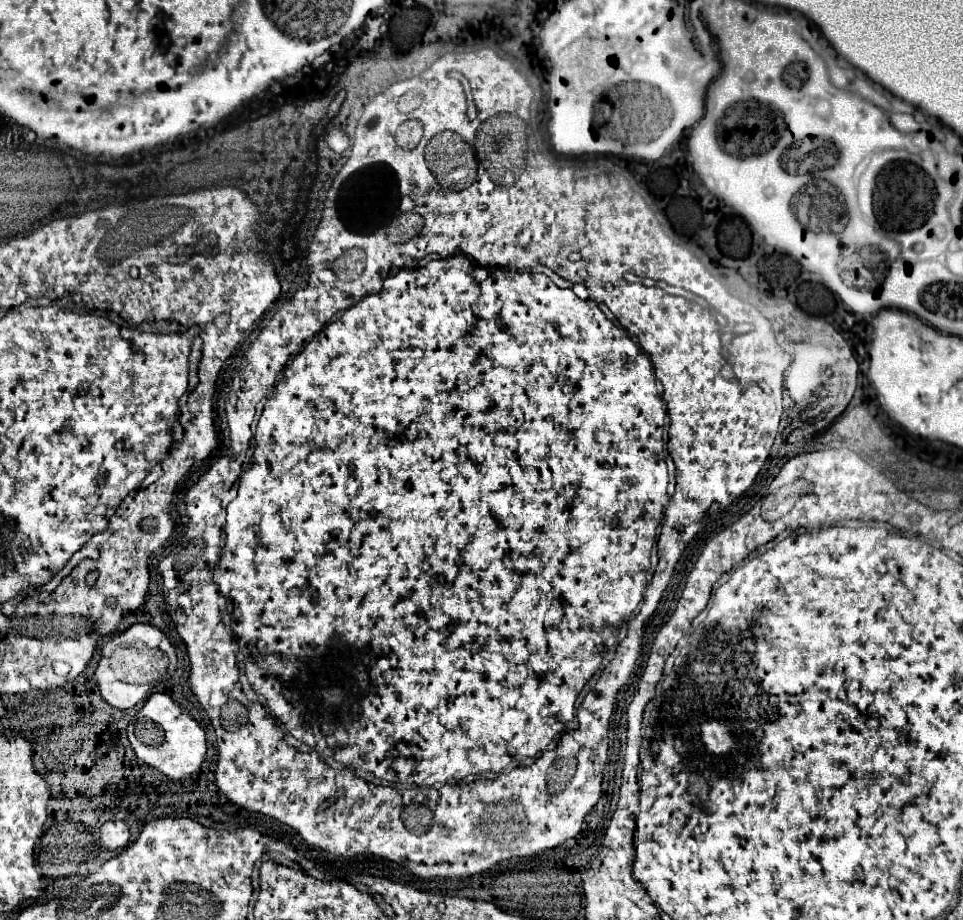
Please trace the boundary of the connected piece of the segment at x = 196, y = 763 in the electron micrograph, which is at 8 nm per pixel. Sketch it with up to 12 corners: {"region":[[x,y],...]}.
{"region":[[166,694],[128,724],[138,760],[172,780],[198,772],[204,730]]}

